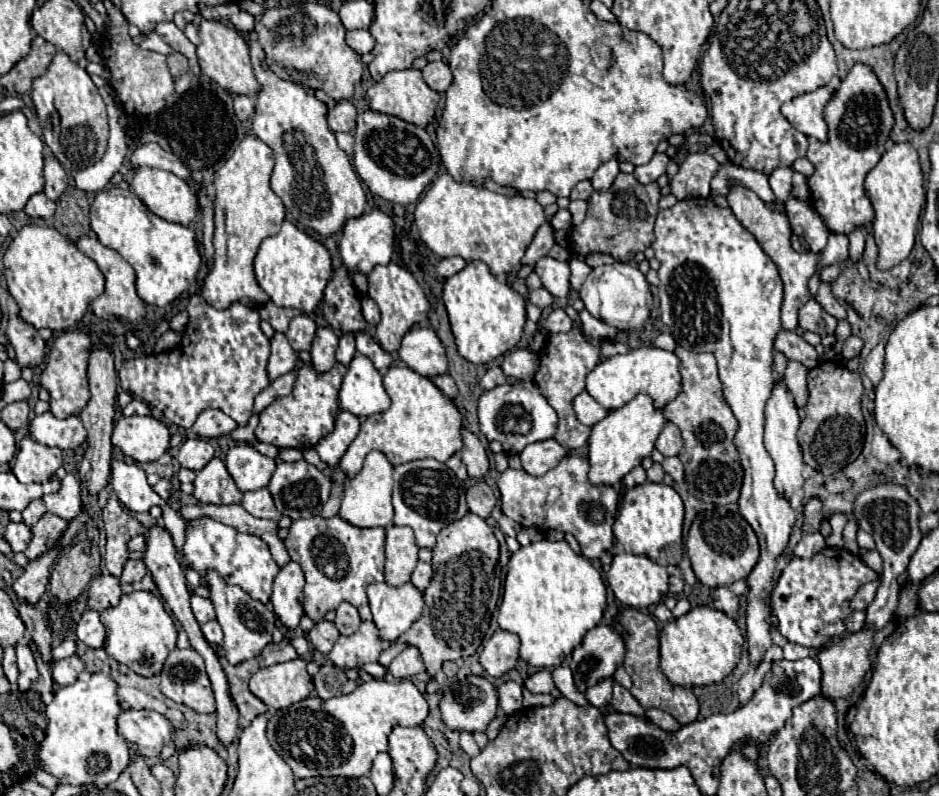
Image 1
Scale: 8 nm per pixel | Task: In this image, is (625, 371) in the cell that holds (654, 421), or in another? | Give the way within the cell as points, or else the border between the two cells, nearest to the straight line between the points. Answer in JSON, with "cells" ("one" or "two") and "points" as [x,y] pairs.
{"cells":"two","points":[[608,411],[622,408],[639,394],[648,394],[653,399],[653,406],[657,410],[663,411]]}

